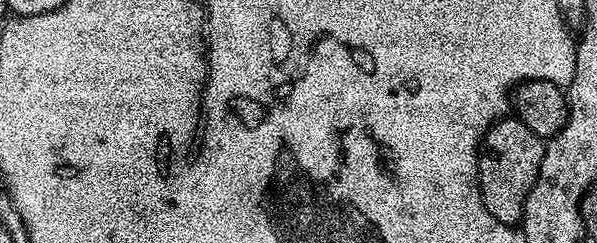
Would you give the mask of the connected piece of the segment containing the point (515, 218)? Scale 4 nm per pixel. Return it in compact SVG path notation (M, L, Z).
M517 118L500 119L489 128L478 158L478 188L492 218L512 225L521 221L524 202L528 198L528 190L532 190L536 182L536 174L540 174L545 149L543 137L532 134L532 130Z

